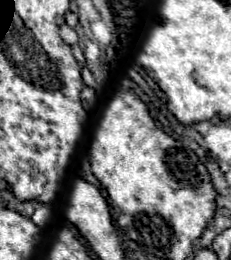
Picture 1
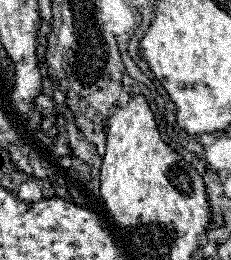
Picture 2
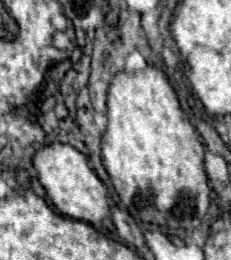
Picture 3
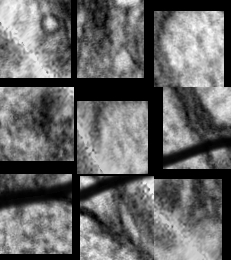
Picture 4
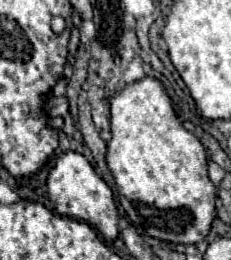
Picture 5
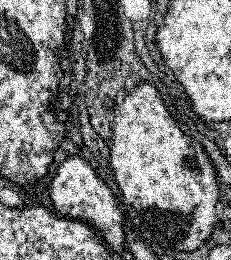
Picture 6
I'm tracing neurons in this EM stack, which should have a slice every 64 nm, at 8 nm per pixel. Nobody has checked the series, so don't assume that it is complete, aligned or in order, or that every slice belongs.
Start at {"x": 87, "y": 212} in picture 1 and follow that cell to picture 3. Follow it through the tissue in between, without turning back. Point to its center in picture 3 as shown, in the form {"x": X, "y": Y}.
{"x": 65, "y": 175}

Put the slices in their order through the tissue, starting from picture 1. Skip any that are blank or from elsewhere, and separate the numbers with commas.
1, 2, 6, 5, 4, 3

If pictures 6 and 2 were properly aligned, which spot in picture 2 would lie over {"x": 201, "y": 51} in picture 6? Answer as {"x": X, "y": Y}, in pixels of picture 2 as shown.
{"x": 190, "y": 58}

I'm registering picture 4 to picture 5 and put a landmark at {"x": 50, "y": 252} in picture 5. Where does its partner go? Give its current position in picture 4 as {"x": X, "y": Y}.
{"x": 45, "y": 234}

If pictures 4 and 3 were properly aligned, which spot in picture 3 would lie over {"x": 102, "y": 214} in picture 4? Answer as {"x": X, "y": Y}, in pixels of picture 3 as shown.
{"x": 98, "y": 222}

